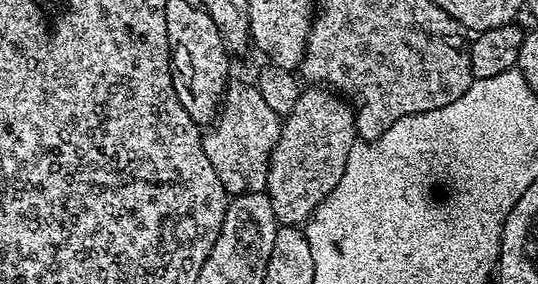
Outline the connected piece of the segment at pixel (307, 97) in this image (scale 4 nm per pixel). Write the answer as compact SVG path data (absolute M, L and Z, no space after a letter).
M309 85L302 90L299 101L295 101L295 109L284 116L265 182L265 191L280 226L308 223L313 210L339 185L339 177L343 177L347 157L359 136L354 108L341 98L338 92L324 85Z

